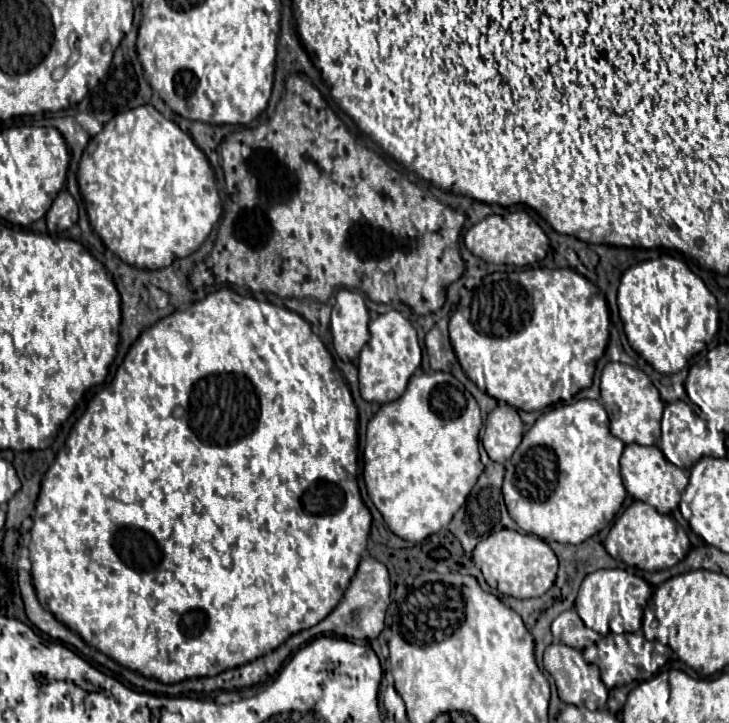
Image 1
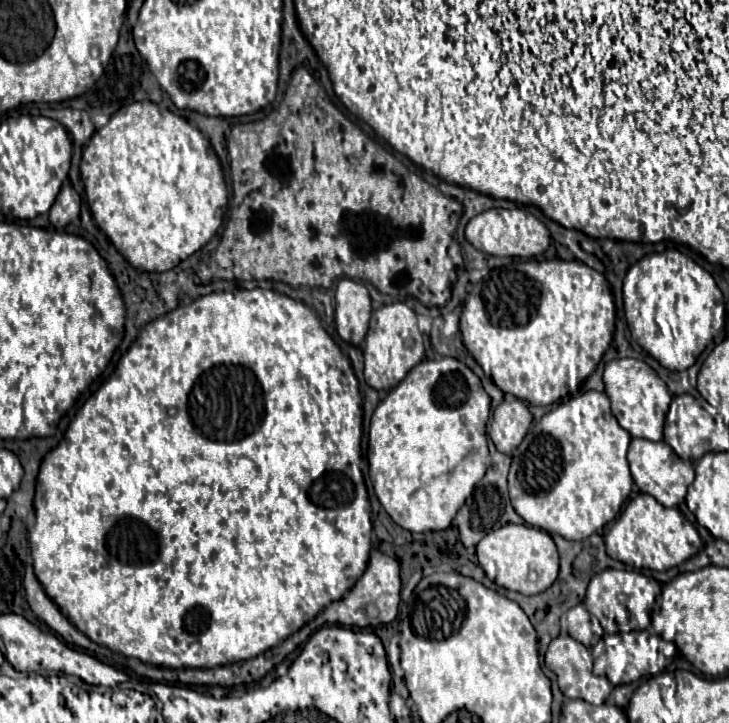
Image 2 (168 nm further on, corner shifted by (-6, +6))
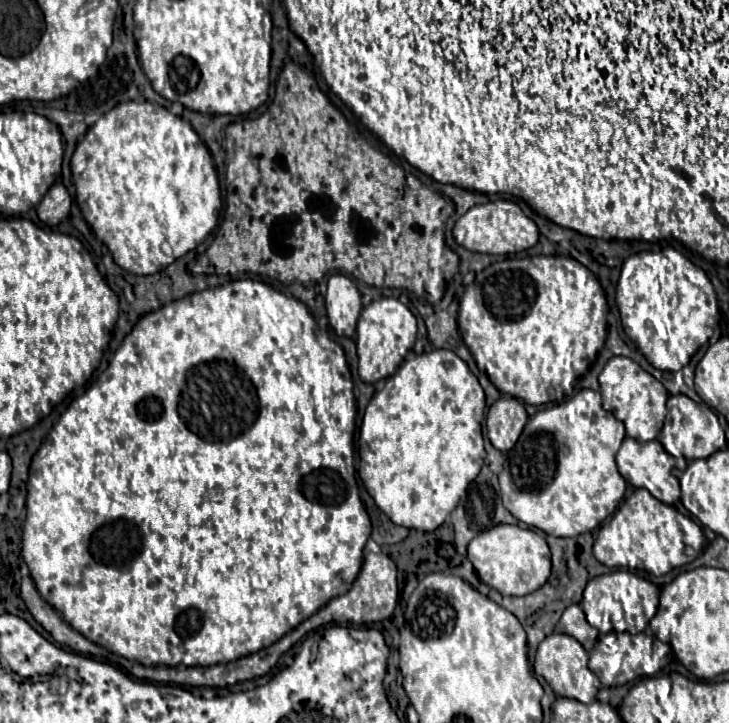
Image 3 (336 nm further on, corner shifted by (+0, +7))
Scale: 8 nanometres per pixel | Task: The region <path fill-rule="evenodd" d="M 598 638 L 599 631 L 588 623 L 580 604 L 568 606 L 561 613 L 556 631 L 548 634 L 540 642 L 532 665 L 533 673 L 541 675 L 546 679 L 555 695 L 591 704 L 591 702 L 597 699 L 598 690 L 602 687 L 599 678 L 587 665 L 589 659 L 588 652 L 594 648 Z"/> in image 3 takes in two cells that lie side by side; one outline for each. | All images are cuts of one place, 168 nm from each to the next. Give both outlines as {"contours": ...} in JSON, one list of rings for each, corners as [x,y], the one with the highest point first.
{"contours":[[[[580,604],[565,608],[558,620],[556,631],[575,637],[587,652],[594,648],[599,638],[599,631],[588,623]]],[[[554,631],[540,642],[532,671],[535,675],[541,675],[546,679],[555,695],[591,704],[597,699],[596,695],[602,684],[595,673],[588,668],[588,657],[587,650],[580,645],[575,637]]]]}

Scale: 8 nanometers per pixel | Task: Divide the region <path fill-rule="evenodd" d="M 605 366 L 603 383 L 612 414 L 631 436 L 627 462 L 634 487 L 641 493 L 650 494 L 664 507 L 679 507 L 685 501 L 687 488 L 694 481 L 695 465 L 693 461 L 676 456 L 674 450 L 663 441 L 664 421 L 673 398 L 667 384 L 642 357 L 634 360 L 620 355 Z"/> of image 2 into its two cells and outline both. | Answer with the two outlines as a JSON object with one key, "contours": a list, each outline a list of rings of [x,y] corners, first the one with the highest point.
{"contours":[[[[620,355],[605,366],[603,373],[605,393],[611,402],[612,414],[620,426],[630,433],[631,438],[663,440],[664,421],[673,398],[668,392],[667,384],[643,361],[642,357],[634,360]]],[[[631,438],[627,451],[627,462],[634,487],[641,493],[650,494],[664,507],[676,508],[685,501],[687,488],[694,481],[695,465],[693,461],[676,456],[674,450],[666,442]]]]}

